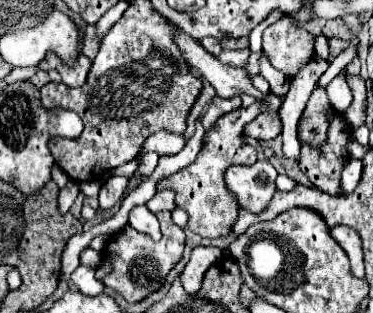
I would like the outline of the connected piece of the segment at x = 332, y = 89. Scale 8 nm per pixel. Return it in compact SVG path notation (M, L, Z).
M345 71L339 73L339 75L325 87L325 91L327 91L327 97L329 97L329 101L331 101L331 105L333 105L335 111L343 113L343 111L351 105L353 95L351 95L349 85L345 83Z

